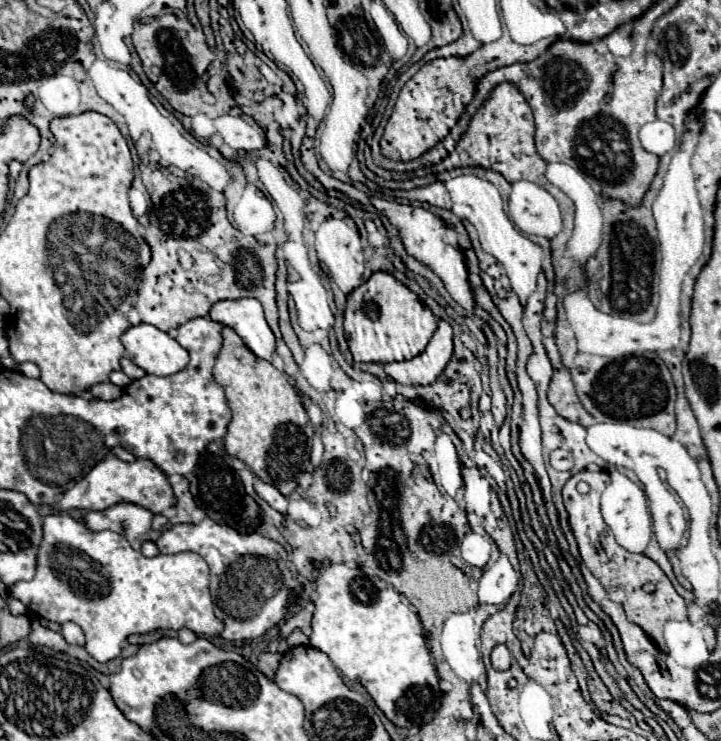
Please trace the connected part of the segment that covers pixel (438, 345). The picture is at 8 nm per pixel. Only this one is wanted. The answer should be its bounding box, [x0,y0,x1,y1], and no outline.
[384,321,452,385]

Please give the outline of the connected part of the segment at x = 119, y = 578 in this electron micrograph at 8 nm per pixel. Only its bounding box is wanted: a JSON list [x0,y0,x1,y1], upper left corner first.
[12,513,222,663]

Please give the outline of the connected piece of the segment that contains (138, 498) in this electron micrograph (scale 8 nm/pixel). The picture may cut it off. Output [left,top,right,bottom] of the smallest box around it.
[56,453,174,515]

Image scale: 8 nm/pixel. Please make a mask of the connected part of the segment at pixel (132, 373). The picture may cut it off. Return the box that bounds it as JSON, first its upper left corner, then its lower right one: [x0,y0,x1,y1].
[120,359,146,379]

